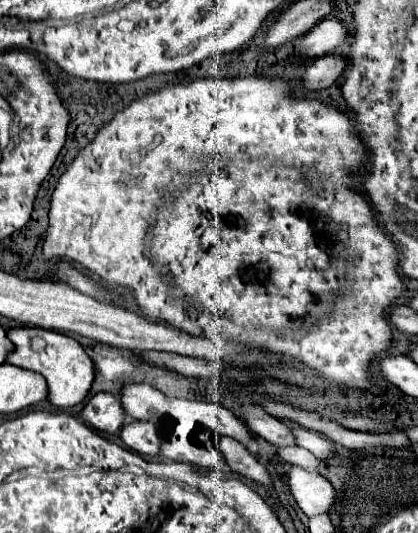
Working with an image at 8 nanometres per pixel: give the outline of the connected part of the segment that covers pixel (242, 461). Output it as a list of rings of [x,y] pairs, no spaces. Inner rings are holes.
[[[221,436],[219,438],[219,448],[221,448],[221,454],[225,458],[225,462],[229,464],[229,468],[237,474],[243,474],[255,482],[261,482],[265,486],[271,484],[271,478],[267,474],[267,470],[257,462],[257,458],[253,458],[247,448],[237,442],[235,438],[231,436]]]

